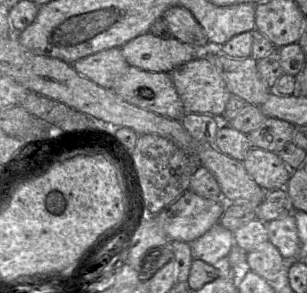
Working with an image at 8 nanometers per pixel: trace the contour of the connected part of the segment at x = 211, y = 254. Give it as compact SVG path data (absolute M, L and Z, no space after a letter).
M219 222L202 236L190 242L193 257L211 265L223 264L234 245L236 244L233 232Z

